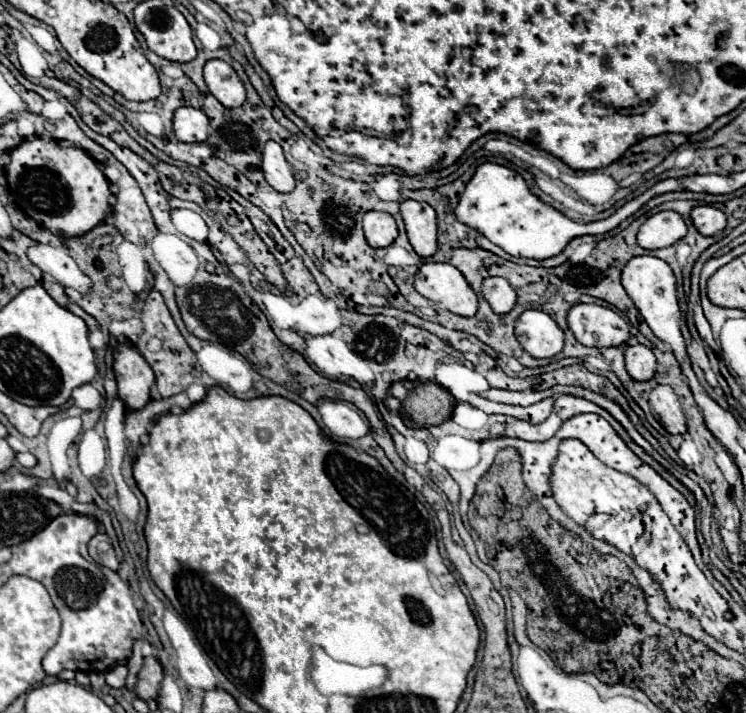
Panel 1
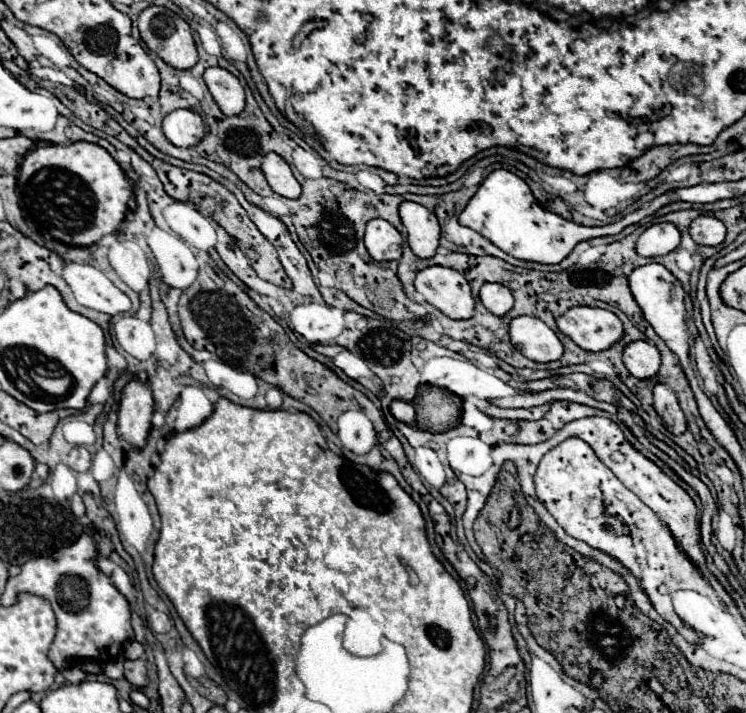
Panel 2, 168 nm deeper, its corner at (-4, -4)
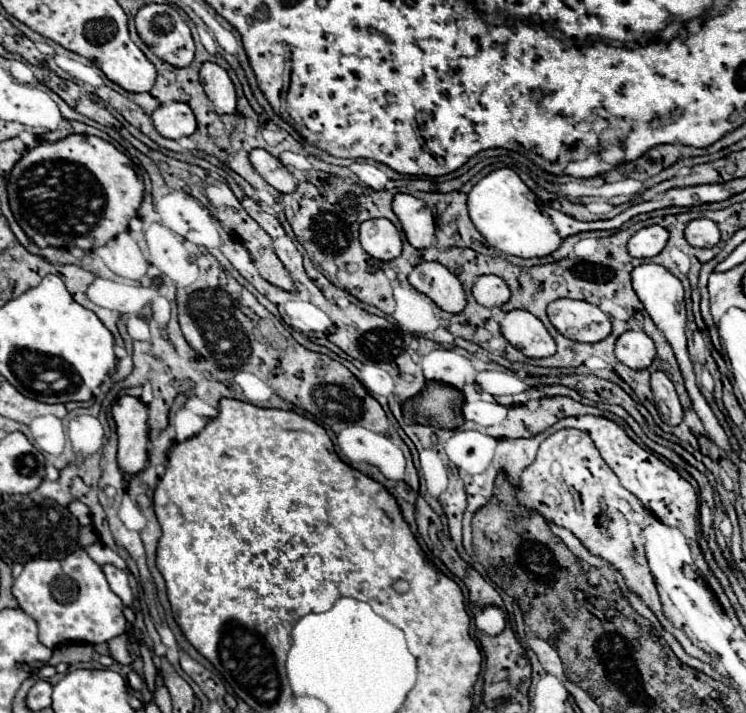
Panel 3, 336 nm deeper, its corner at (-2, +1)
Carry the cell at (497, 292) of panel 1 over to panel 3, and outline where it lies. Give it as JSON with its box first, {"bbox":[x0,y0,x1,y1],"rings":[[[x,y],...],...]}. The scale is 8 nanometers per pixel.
{"bbox":[471,275,511,307],"rings":[[[481,275],[477,279],[477,283],[473,285],[471,293],[473,293],[475,301],[485,307],[501,307],[503,303],[507,303],[507,299],[511,295],[507,283],[497,275],[493,275],[493,277]]]}

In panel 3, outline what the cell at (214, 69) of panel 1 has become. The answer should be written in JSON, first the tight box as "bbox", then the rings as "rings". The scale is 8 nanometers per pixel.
{"bbox":[199,63,237,115],"rings":[[[203,63],[199,77],[201,77],[207,97],[215,105],[215,111],[219,115],[233,113],[237,97],[235,97],[235,87],[233,87],[227,71],[223,67],[219,67],[217,63]]]}

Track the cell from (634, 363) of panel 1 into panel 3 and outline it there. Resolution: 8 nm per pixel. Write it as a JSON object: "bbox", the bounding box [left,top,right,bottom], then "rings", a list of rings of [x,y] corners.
{"bbox":[615,329,655,369],"rings":[[[631,329],[617,339],[615,357],[631,369],[647,369],[655,357],[655,345],[641,329]]]}

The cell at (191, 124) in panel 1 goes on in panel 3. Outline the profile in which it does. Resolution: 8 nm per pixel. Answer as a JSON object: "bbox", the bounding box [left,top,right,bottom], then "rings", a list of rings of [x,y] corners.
{"bbox":[151,103,197,139],"rings":[[[165,103],[151,113],[155,129],[167,139],[181,139],[197,129],[195,115],[187,103]]]}

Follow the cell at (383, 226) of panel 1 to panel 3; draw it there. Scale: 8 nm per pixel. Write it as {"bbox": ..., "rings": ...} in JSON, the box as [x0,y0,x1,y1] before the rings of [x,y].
{"bbox":[361,219,401,261],"rings":[[[369,219],[361,225],[361,245],[377,261],[391,261],[401,255],[401,237],[387,219]]]}

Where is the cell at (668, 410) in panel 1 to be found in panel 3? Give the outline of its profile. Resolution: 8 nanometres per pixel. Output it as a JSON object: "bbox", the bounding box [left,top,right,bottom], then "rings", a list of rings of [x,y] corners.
{"bbox":[651,371,683,425],"rings":[[[653,371],[651,389],[655,393],[655,405],[657,405],[659,413],[663,415],[663,421],[667,425],[679,425],[683,419],[683,409],[681,409],[681,403],[677,399],[671,379],[663,371]]]}

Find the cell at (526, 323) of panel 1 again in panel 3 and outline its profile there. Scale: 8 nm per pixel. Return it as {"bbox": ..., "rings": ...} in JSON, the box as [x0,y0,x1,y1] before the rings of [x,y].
{"bbox":[499,311,557,357],"rings":[[[509,311],[499,325],[503,337],[525,357],[549,357],[557,349],[545,325],[529,311]]]}

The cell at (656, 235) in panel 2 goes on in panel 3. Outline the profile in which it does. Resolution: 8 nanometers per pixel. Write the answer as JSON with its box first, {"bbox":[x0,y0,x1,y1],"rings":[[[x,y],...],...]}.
{"bbox":[627,225,669,259],"rings":[[[651,225],[651,227],[645,227],[641,231],[637,231],[629,243],[627,243],[627,251],[631,257],[639,257],[639,259],[651,259],[655,257],[657,253],[663,251],[665,243],[669,239],[669,233],[659,227],[659,225]]]}

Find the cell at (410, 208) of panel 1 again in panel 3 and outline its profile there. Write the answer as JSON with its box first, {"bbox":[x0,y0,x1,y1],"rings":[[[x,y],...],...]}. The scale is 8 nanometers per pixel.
{"bbox":[393,193,435,249],"rings":[[[397,193],[393,199],[393,211],[401,221],[407,241],[415,249],[425,249],[435,241],[435,221],[431,209],[417,197]]]}

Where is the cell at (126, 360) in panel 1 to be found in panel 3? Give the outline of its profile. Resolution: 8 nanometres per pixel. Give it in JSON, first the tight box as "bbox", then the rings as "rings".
{"bbox":[113,395,149,477],"rings":[[[125,395],[113,405],[113,419],[117,423],[119,437],[119,469],[121,473],[133,477],[147,467],[149,459],[147,405],[135,397]]]}

